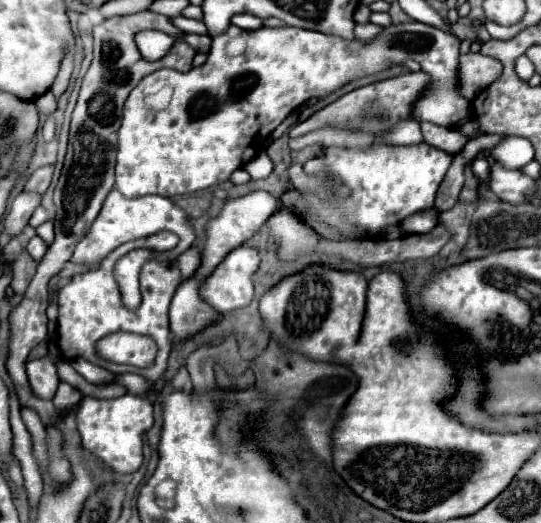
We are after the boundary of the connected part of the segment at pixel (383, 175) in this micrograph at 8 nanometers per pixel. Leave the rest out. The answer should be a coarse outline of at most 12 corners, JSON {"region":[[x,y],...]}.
{"region":[[428,146],[328,148],[304,164],[350,196],[314,214],[374,238],[434,206],[452,156]]}

